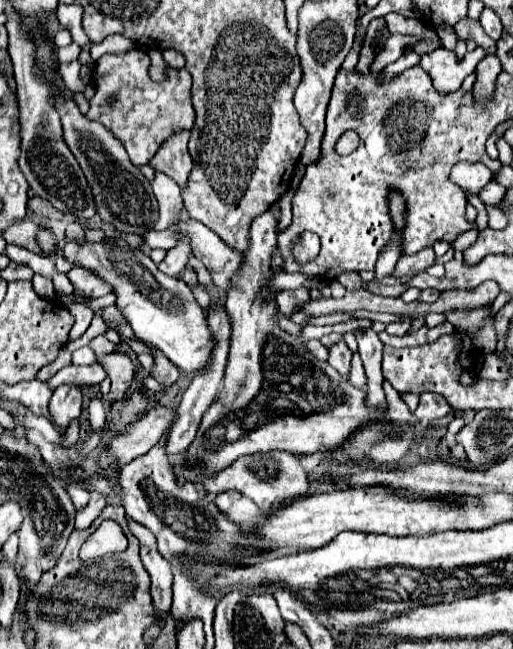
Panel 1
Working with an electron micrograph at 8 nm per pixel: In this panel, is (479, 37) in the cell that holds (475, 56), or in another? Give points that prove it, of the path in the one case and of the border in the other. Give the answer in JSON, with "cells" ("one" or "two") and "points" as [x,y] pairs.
{"cells":"two","points":[[478,46],[484,47],[487,50],[488,54]]}

